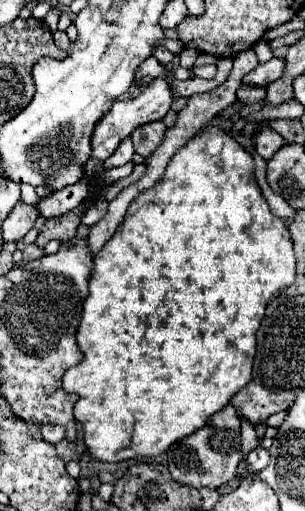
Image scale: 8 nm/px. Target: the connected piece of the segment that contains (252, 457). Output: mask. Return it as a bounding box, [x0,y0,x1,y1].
[245,447,269,471]

